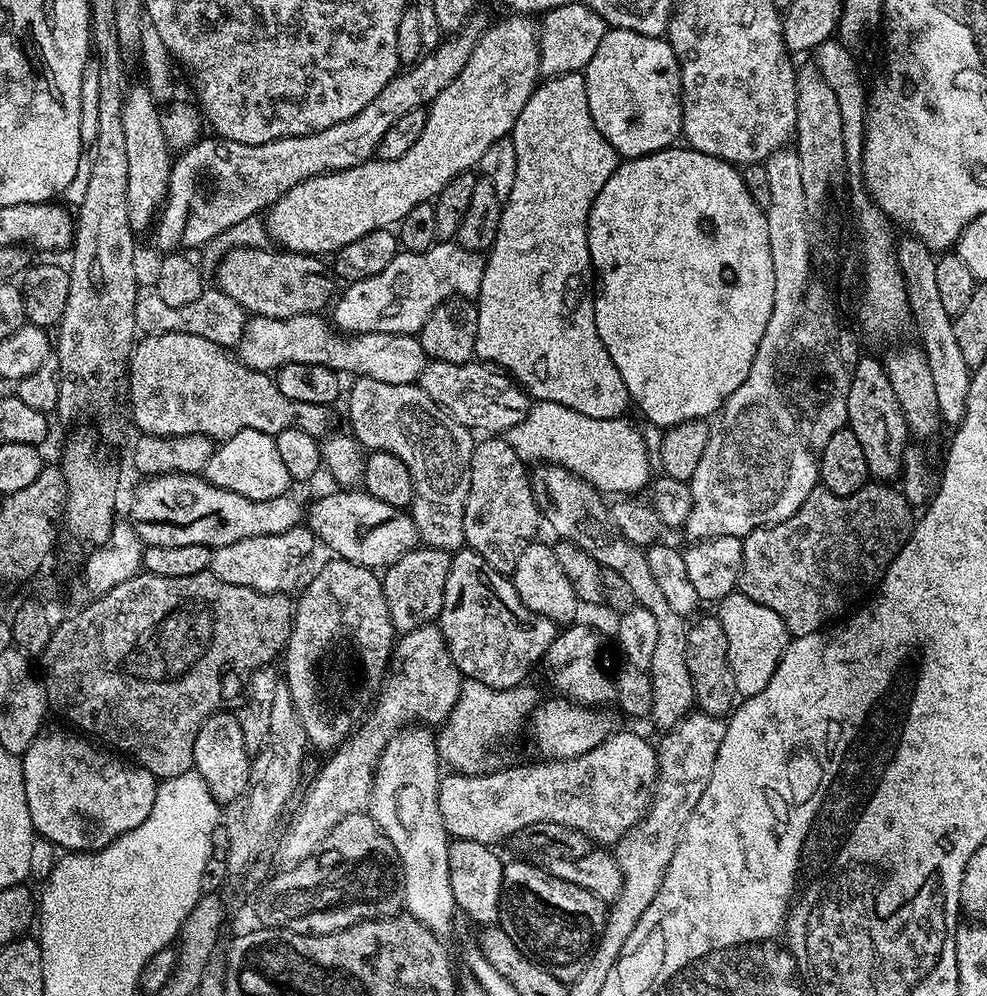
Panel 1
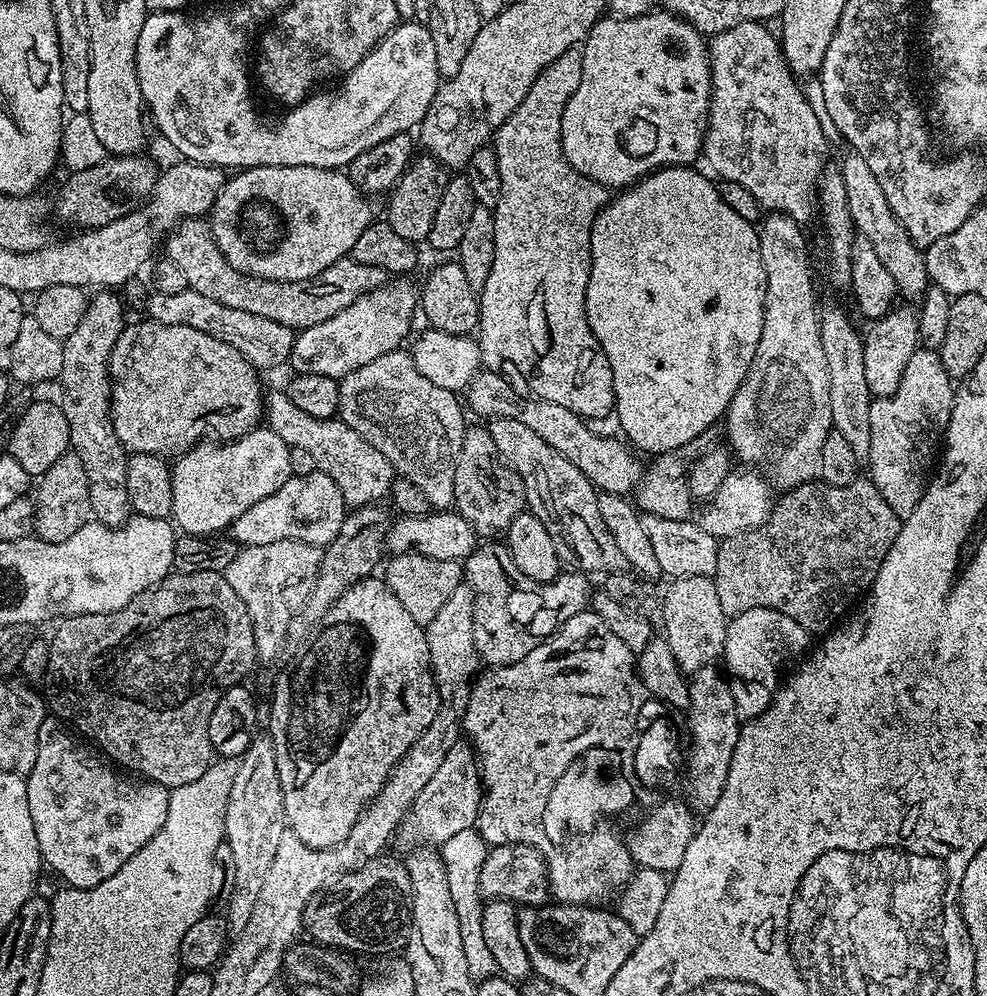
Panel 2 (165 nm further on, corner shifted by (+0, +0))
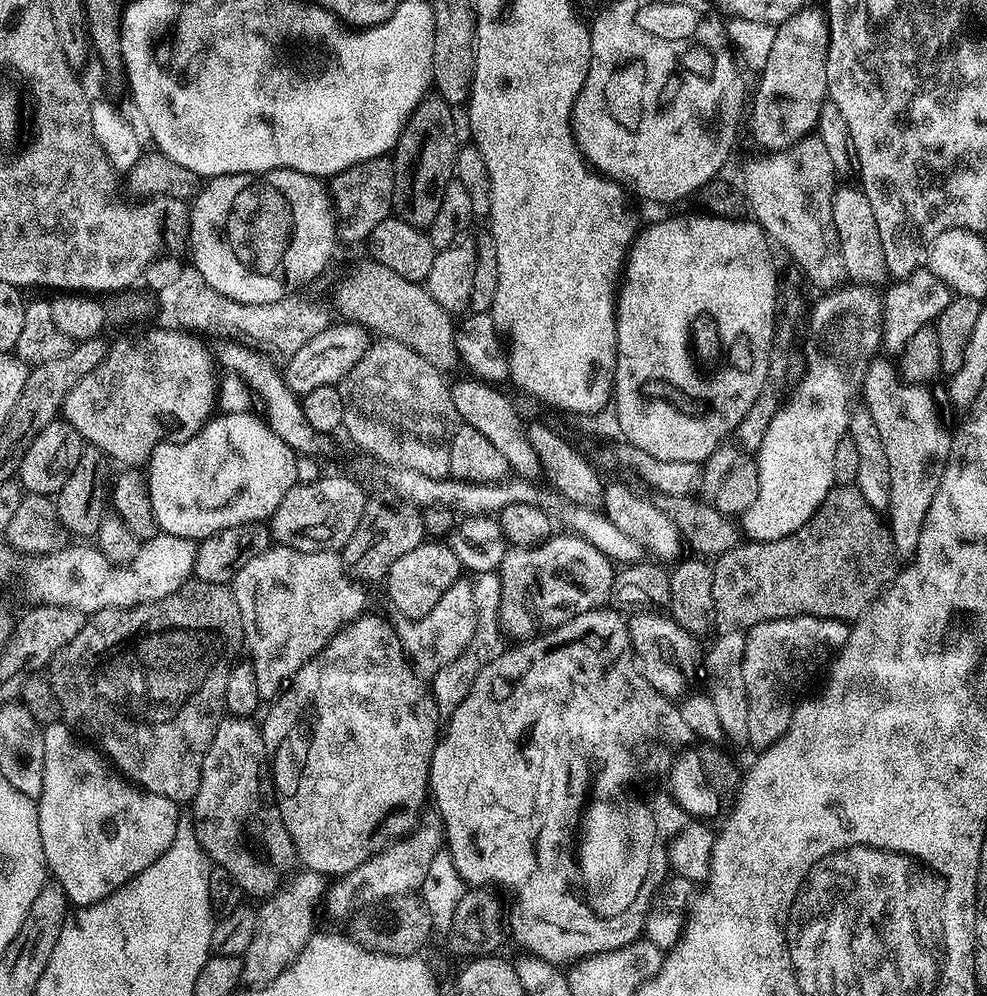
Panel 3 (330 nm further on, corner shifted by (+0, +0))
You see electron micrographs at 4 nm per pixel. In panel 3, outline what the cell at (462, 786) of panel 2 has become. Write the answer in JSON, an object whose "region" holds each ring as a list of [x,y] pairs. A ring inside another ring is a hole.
{"region":[[[417,827],[407,838],[385,848],[383,852],[376,853],[362,866],[358,866],[358,870],[333,879],[323,897],[322,908],[336,920],[348,920],[371,904],[376,906],[381,902],[393,900],[396,896],[419,893],[432,856],[442,848],[441,829],[424,827]]]}

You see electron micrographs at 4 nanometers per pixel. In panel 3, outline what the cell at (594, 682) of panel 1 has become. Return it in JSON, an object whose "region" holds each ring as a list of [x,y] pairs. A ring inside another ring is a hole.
{"region":[[[608,606],[596,608],[518,644],[517,648],[509,647],[480,671],[478,678],[474,678],[474,686],[470,686],[470,694],[462,698],[452,717],[447,719],[445,732],[442,738],[437,739],[432,755],[434,776],[428,776],[430,796],[438,796],[434,808],[442,808],[438,818],[446,818],[442,825],[442,840],[463,883],[468,886],[497,884],[505,888],[513,896],[508,928],[517,946],[525,948],[524,952],[529,957],[557,966],[572,966],[590,956],[618,950],[641,939],[652,898],[670,876],[668,845],[686,823],[682,806],[671,794],[664,790],[643,792],[644,783],[659,776],[667,777],[672,764],[693,743],[694,737],[690,726],[686,726],[682,719],[679,707],[668,697],[658,694],[658,690],[654,690],[640,672],[636,653],[632,651],[627,619],[619,611]],[[470,776],[474,778],[474,788],[482,788],[482,794],[478,792],[474,798],[464,798],[468,792],[466,788],[470,786]]]}

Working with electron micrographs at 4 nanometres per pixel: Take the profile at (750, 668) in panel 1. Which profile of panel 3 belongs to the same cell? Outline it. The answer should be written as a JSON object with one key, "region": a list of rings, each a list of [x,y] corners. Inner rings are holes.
{"region":[[[791,616],[767,620],[749,628],[742,662],[746,698],[750,702],[748,744],[765,750],[786,734],[792,721],[792,709],[800,691],[831,665],[835,655],[846,646],[850,628],[843,620],[817,616]],[[797,695],[797,696],[796,696]]]}

